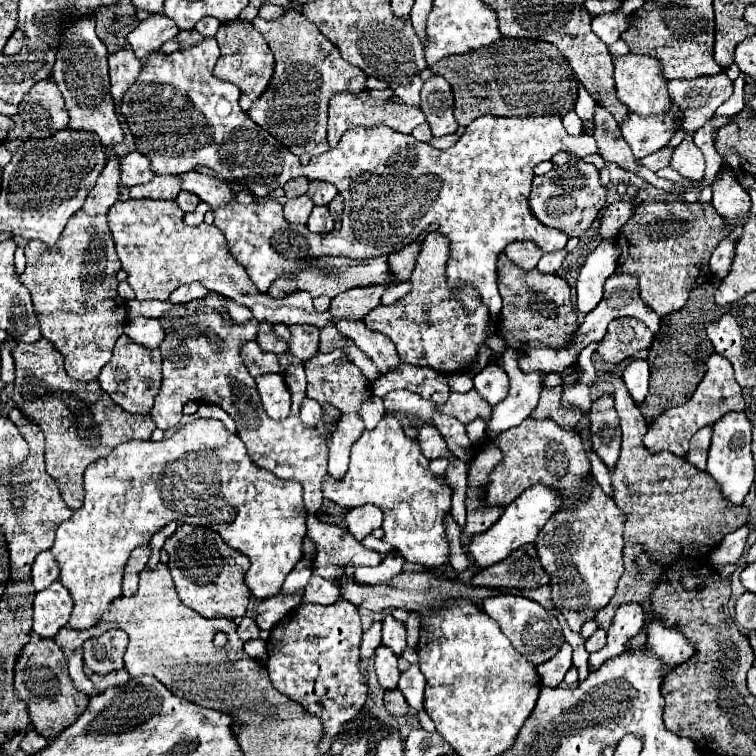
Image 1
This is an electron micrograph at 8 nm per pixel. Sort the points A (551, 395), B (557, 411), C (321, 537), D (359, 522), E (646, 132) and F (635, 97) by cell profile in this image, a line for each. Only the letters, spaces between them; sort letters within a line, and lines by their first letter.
A B
C
D
E
F

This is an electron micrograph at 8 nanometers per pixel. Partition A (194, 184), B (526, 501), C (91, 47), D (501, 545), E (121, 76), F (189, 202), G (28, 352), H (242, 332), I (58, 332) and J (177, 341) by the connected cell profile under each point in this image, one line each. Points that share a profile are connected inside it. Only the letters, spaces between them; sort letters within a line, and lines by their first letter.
A
B D
C
E
F
G
H J
I

